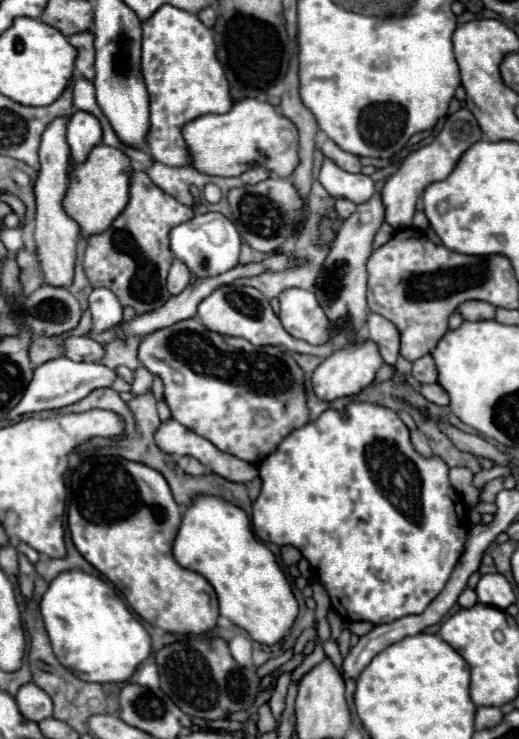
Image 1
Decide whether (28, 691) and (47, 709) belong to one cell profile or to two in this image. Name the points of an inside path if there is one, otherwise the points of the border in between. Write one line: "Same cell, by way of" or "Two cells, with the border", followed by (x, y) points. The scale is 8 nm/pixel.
Same cell, by way of (47, 701)

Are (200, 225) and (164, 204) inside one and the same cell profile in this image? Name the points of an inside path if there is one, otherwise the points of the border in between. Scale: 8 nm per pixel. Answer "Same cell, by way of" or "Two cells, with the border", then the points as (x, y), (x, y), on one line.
Two cells, with the border (174, 259), (173, 253), (170, 251), (171, 230), (175, 226), (187, 222), (187, 220), (192, 220), (197, 215), (197, 212)

